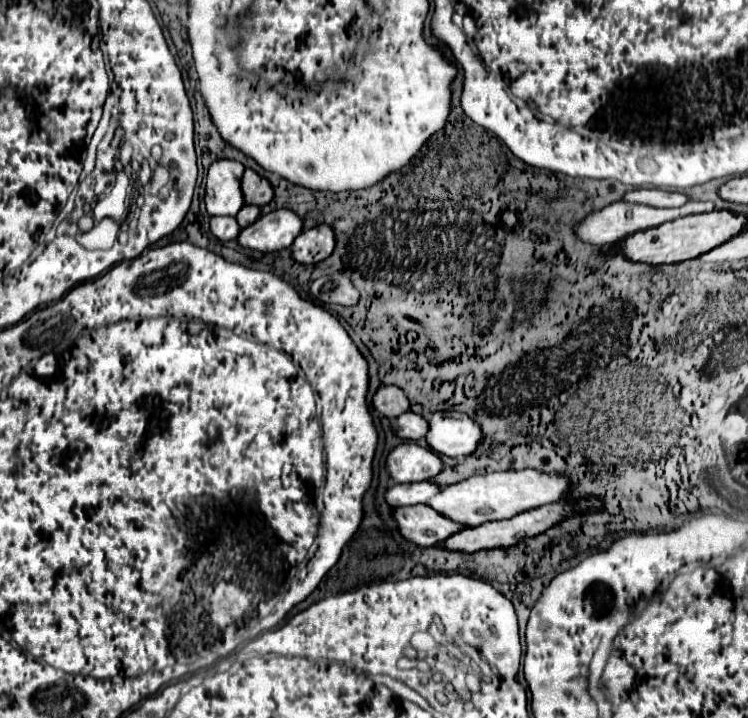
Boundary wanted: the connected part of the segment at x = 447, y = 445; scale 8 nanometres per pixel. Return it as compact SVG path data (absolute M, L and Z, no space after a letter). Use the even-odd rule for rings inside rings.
M457 411L429 413L429 431L425 435L435 453L457 457L471 455L481 441L481 429L467 415Z

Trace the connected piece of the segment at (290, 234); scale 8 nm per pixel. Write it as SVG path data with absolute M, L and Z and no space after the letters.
M277 209L267 215L261 215L259 221L243 229L237 237L237 243L247 249L261 253L273 253L291 247L295 237L301 233L301 219L287 209Z

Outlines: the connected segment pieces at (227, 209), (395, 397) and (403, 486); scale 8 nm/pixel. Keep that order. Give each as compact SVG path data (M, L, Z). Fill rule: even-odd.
M221 159L215 161L205 179L205 207L209 215L235 217L243 207L241 177L245 167L239 161Z
M379 385L379 389L371 399L371 405L389 419L395 419L409 409L409 401L405 393L393 385Z
M419 481L419 483L395 483L385 491L385 501L389 507L401 507L401 505L417 505L425 503L429 497L439 493L439 487L431 481Z

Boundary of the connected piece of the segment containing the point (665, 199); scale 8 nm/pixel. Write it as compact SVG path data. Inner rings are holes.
M635 189L625 193L621 201L639 201L641 205L651 205L651 207L681 207L689 199L683 193L673 193L663 189Z

